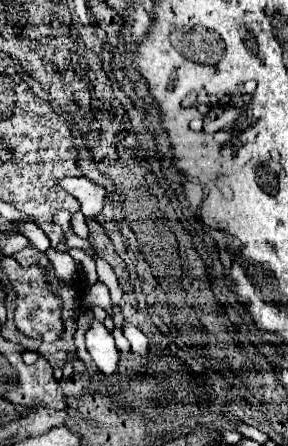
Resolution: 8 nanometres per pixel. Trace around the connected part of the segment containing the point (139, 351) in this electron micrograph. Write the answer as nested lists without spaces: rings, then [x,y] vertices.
[[[125,324],[123,334],[125,334],[125,338],[129,340],[131,350],[133,350],[137,356],[141,356],[141,358],[149,356],[149,350],[151,350],[149,338],[147,338],[139,328],[135,328],[135,326],[131,326],[131,324]]]

